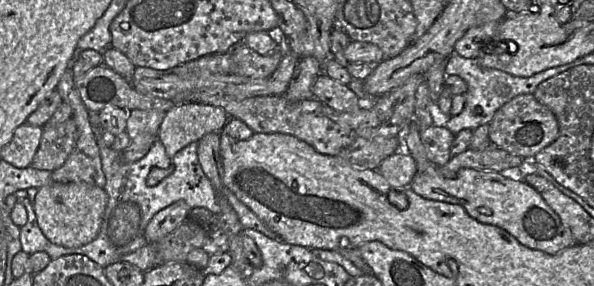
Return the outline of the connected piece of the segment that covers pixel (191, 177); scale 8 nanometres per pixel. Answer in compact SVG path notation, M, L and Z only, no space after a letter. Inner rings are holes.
M89 111L89 119L100 150L102 169L106 183L104 190L108 195L108 202L104 212L103 221L97 237L87 245L67 248L51 243L41 232L32 202L27 199L27 191L17 191L17 202L26 208L27 223L20 227L21 251L33 254L36 252L47 253L52 260L65 255L85 255L102 268L116 262L125 254L136 251L148 244L145 238L145 229L152 217L162 209L184 201L190 207L204 207L218 216L221 212L218 204L218 194L212 183L205 175L198 160L197 143L191 143L172 157L168 156L166 148L157 138L151 145L147 154L140 160L126 163L122 152L105 145L102 140L101 122L95 112ZM173 166L173 172L167 175L154 186L149 186L147 178L153 168L168 169Z

